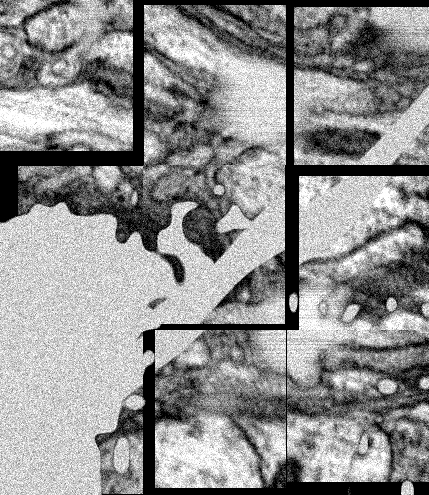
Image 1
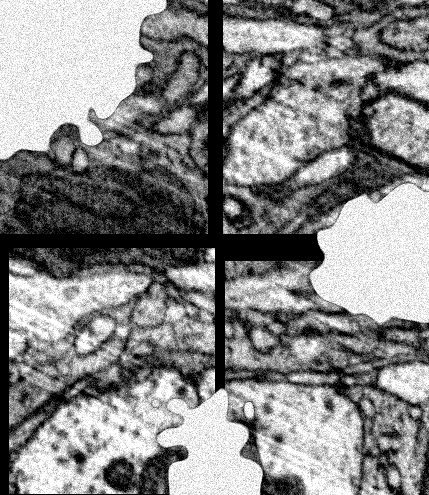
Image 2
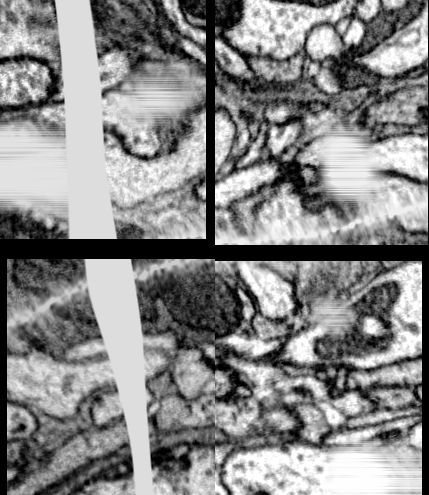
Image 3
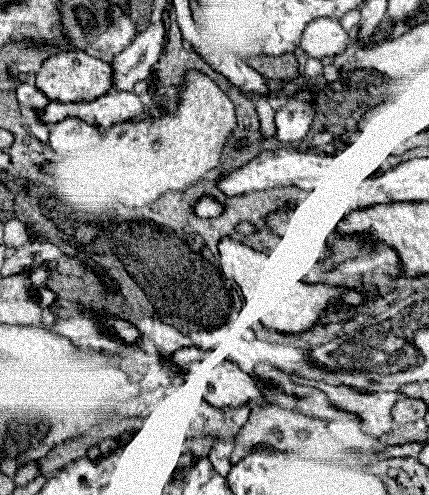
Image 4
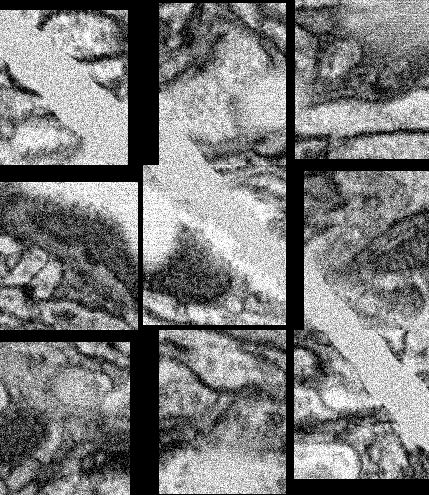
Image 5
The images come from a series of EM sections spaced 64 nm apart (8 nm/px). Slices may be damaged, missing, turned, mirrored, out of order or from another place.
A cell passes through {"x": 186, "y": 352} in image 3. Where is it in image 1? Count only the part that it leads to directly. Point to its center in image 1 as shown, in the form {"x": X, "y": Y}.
{"x": 196, "y": 355}

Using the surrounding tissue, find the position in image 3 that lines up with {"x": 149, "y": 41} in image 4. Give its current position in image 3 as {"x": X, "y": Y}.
{"x": 136, "y": 38}

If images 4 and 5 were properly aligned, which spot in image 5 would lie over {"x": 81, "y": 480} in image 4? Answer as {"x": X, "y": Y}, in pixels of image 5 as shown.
{"x": 73, "y": 489}

